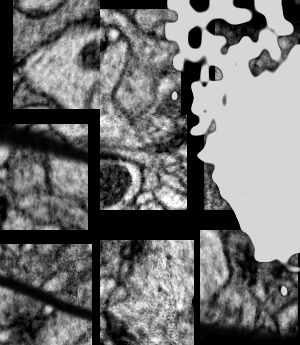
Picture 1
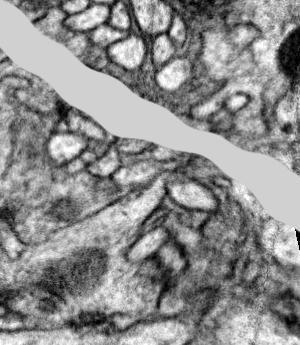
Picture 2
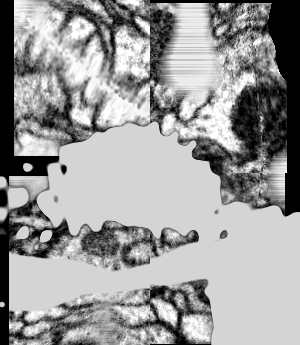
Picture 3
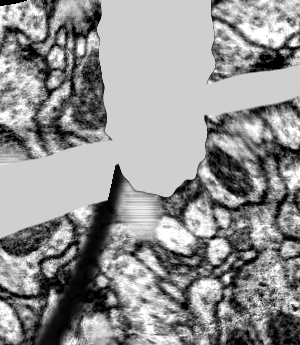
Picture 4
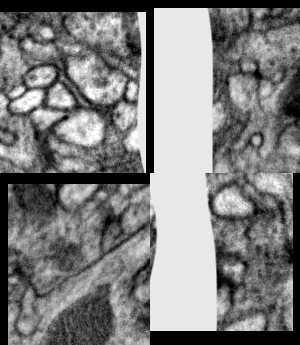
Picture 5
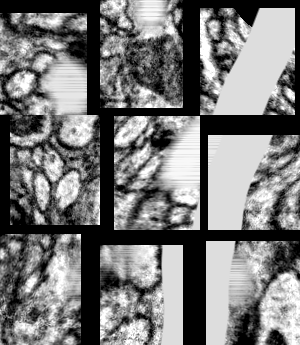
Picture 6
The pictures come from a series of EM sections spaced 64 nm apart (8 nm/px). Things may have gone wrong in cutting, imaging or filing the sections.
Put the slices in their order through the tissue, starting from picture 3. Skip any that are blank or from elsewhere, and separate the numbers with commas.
3, 2, 5, 4, 6, 1

